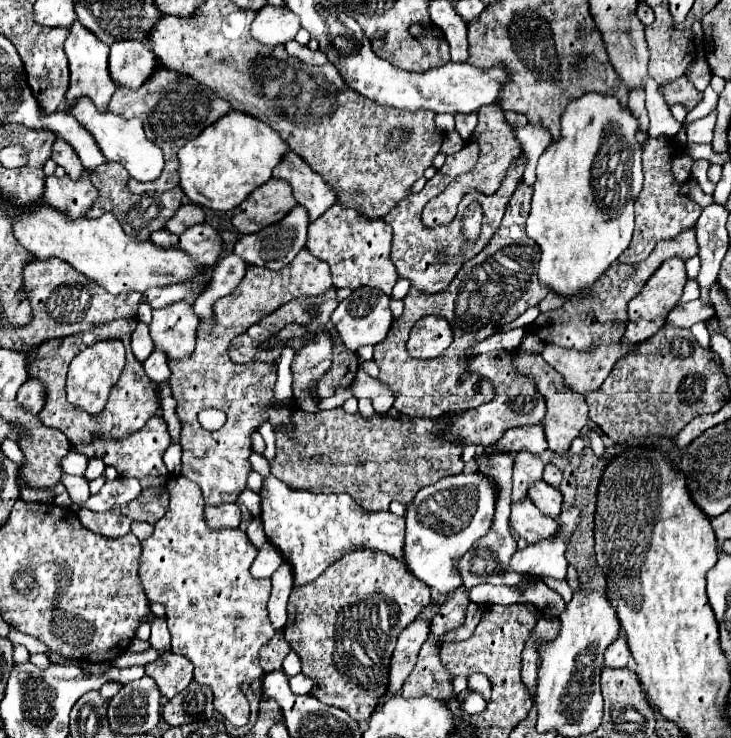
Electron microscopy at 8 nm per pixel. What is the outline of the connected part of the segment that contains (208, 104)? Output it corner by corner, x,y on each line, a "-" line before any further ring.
158,67
150,75
150,81
146,81
146,85
142,85
140,89
136,91
116,89
108,103
108,111
122,115
122,117
140,117
144,121
146,137
164,151
166,165
164,165
162,175
154,183
141,183
130,177
128,189
140,195
148,191
162,193
162,191
170,191
172,187
176,187
180,181
178,179
178,159
176,159
178,149
186,141
198,137
216,119
226,115
230,111
230,105
222,101
220,97
216,97
216,93
210,87
202,85
200,81
194,81
194,77
170,71
166,67

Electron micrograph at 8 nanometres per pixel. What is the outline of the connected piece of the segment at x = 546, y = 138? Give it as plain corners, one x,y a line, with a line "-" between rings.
526,125
526,127
514,127
518,141
522,141
522,151
526,153
526,169
524,169
524,181
534,185
536,181
536,163
540,159
540,153
552,143
550,133
540,125

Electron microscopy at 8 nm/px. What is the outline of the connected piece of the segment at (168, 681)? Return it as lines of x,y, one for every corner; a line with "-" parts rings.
171,651
145,665
145,674
156,681
164,697
174,697
193,680
193,665

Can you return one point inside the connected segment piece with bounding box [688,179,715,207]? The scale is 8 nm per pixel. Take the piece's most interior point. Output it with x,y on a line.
696,193

